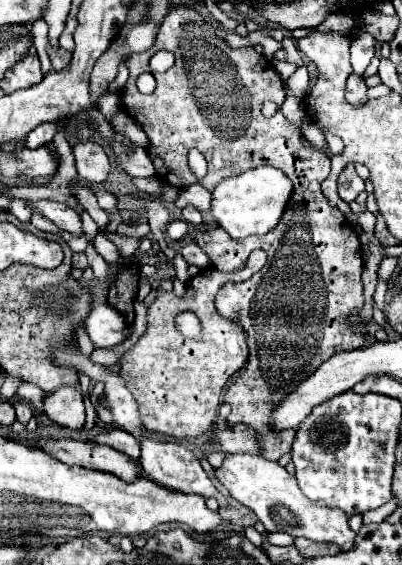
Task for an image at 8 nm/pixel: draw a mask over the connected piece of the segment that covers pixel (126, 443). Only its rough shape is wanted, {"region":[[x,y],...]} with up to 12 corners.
{"region":[[104,429],[90,441],[140,457],[140,445],[120,429]]}

